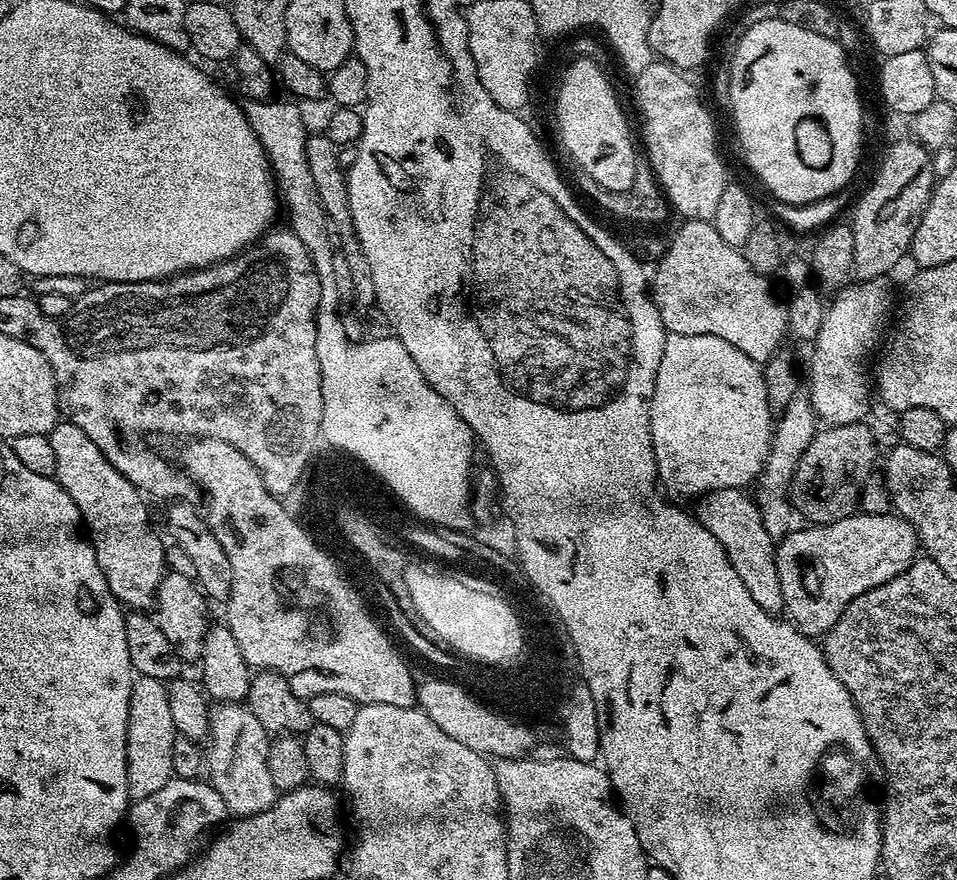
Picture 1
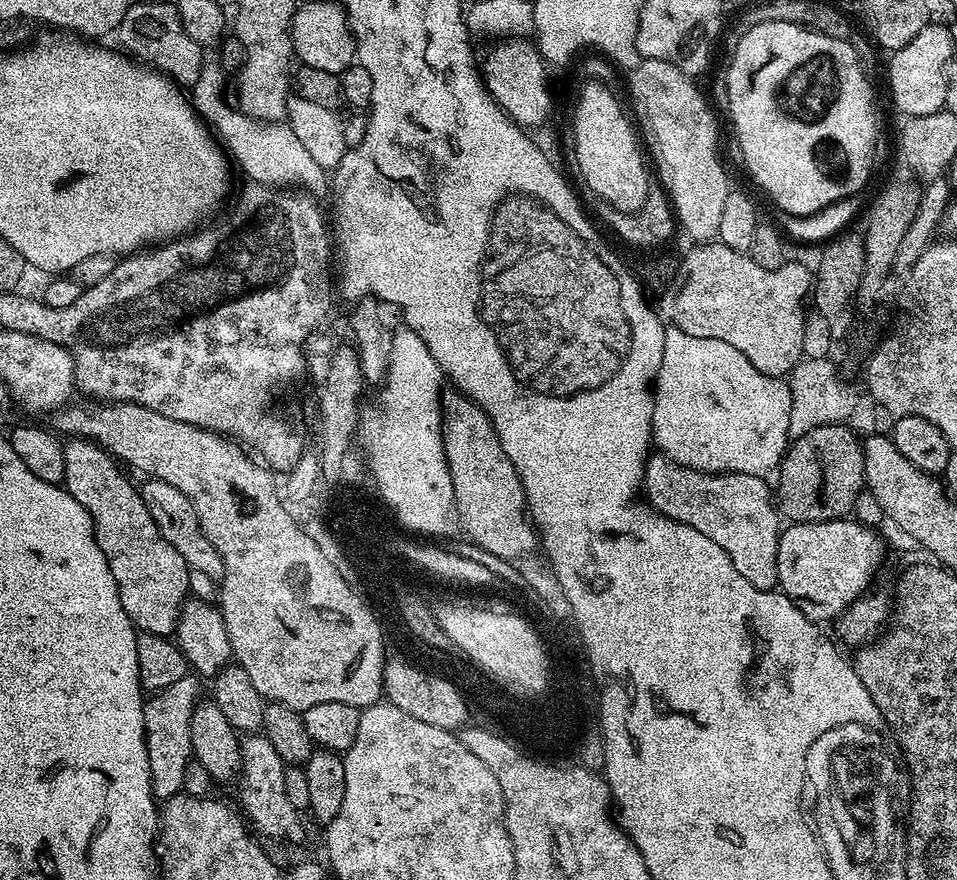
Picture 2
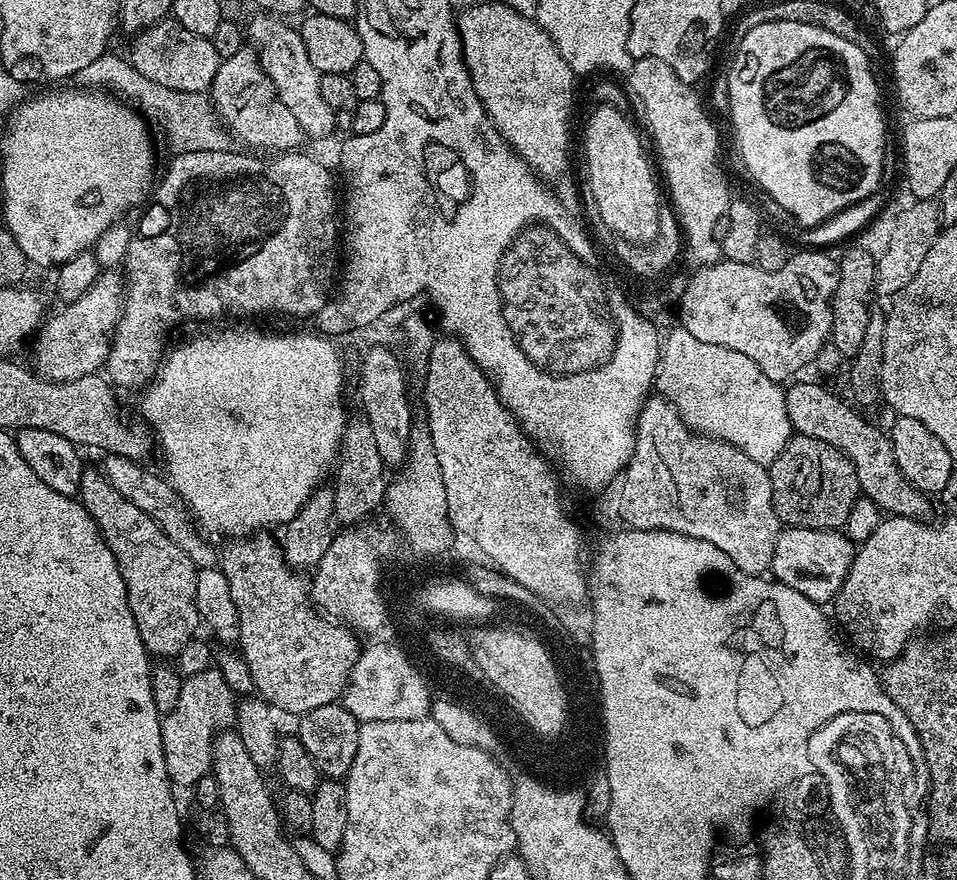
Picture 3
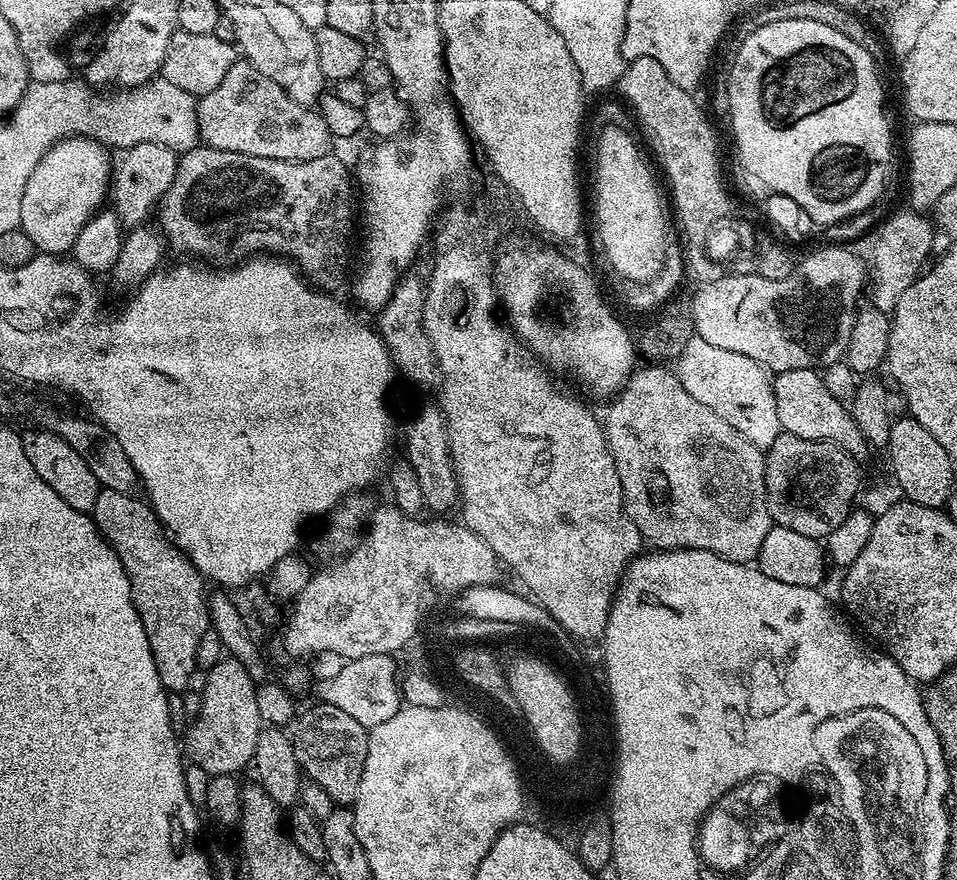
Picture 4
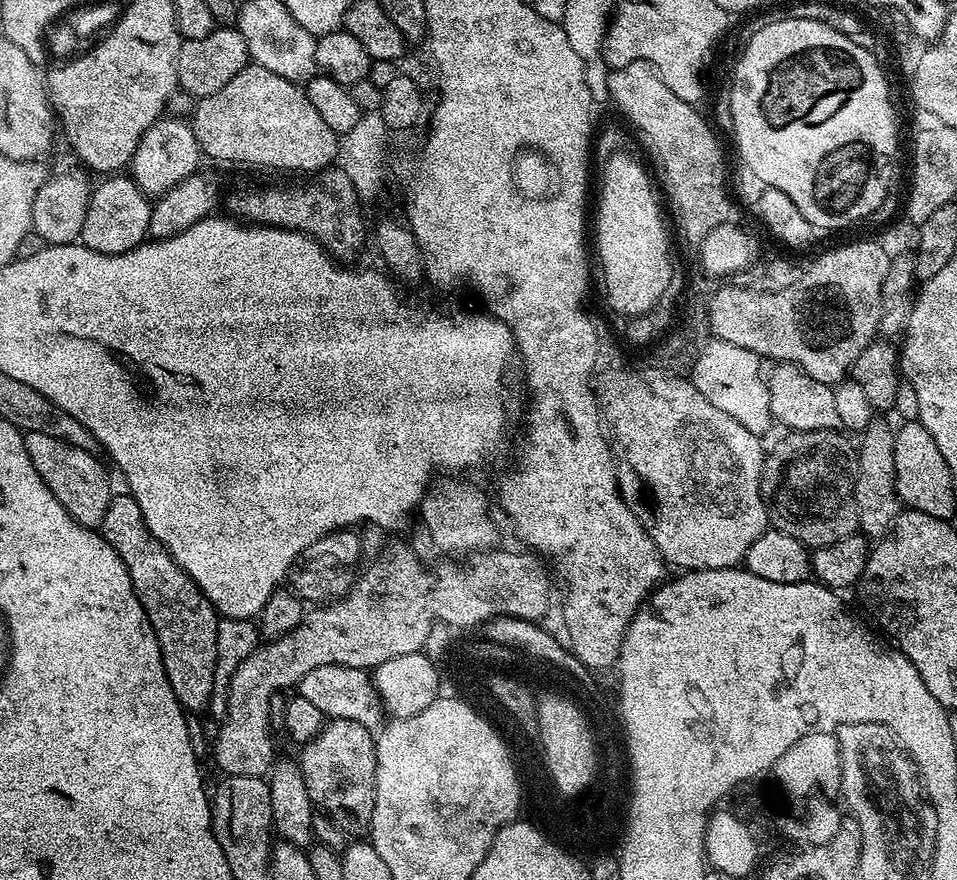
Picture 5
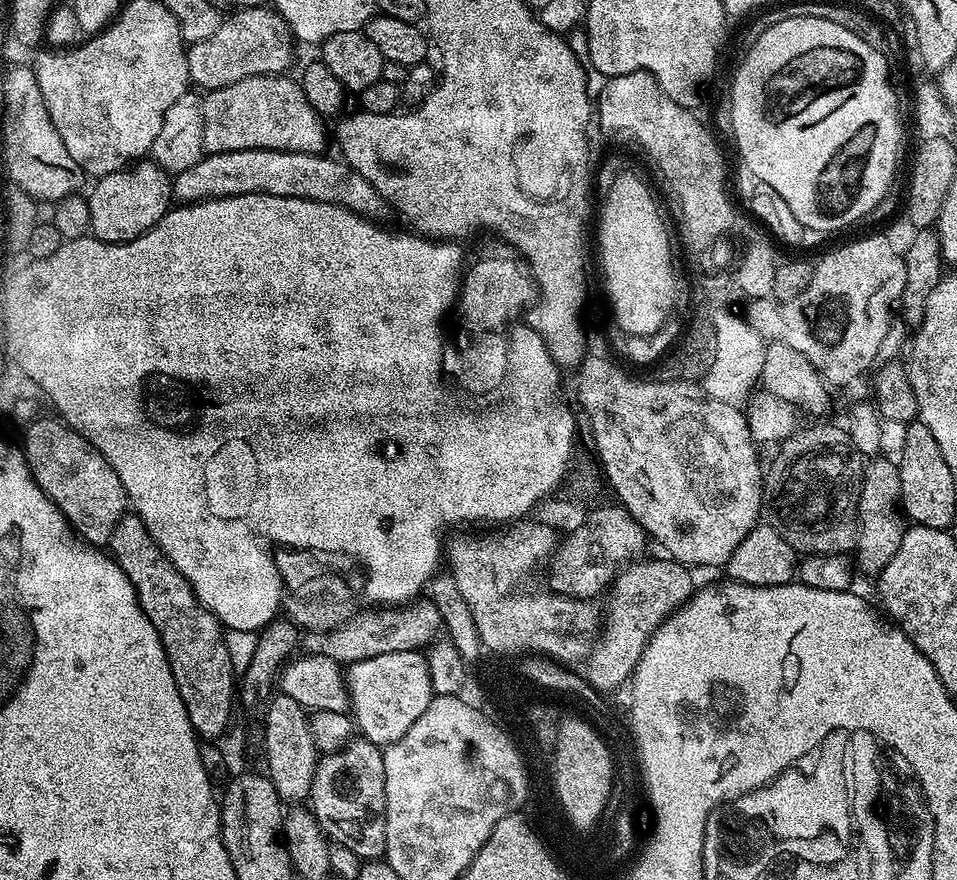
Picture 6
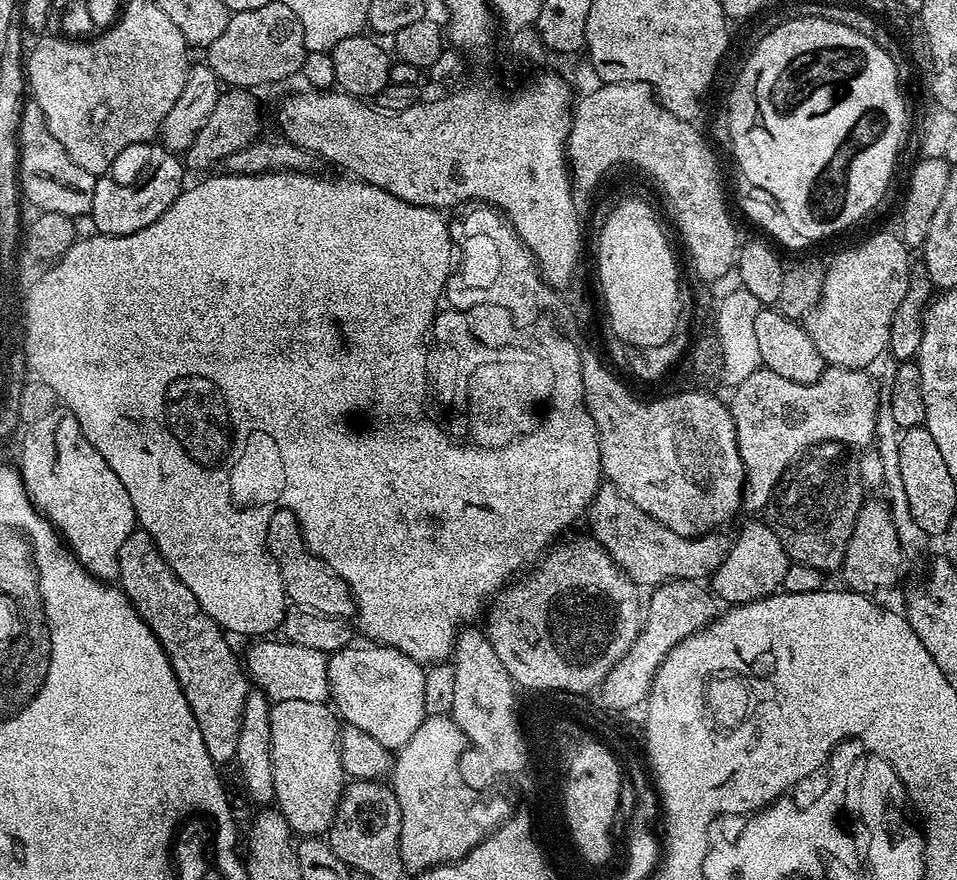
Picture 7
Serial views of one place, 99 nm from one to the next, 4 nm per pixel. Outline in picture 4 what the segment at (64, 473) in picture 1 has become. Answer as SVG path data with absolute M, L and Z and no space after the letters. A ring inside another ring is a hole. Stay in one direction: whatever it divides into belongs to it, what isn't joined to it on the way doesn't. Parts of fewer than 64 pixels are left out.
M101 487L90 515L126 570L162 686L169 693L184 694L196 672L196 647L210 632L206 584L200 571L172 543L151 504L138 497Z

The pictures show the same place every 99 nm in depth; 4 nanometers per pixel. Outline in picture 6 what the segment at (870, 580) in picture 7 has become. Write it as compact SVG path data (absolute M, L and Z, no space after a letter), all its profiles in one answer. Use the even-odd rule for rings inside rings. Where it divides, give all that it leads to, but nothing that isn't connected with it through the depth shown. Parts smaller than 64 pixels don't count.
M883 458L865 463L864 481L860 487L860 501L856 515L856 546L854 564L871 578L879 577L880 571L894 558L894 550L904 537L906 517L900 503L900 470L897 465Z

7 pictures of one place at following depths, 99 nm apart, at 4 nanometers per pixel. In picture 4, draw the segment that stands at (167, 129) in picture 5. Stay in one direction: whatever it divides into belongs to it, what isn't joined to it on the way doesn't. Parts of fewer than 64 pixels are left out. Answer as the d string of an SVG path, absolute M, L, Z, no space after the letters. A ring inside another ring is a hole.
M142 142L138 146L127 149L124 156L115 165L110 177L110 208L120 219L125 229L141 227L148 215L153 215L164 192L170 190L170 182L174 182L178 153L170 146L162 146L162 142Z

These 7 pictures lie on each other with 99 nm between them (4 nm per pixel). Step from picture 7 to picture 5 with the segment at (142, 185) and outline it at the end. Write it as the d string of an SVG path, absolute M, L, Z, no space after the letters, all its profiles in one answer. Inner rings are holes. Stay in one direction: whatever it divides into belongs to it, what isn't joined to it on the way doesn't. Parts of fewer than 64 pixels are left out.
M112 174L101 180L104 181L97 188L95 185L88 197L79 243L102 254L122 254L145 243L153 201L144 195L131 175Z

